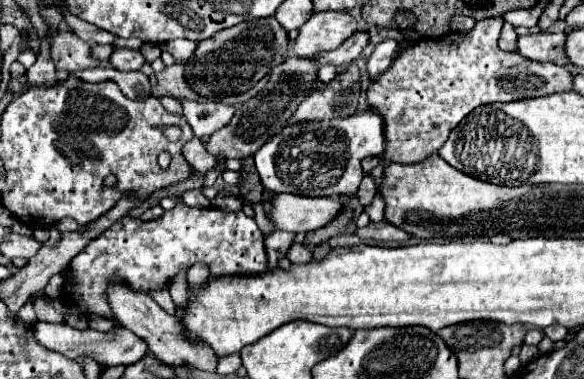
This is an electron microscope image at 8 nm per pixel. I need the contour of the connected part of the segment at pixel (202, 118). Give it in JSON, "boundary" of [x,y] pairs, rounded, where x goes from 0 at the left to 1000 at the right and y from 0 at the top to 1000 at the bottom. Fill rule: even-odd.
{"boundary":[[[313,264],[313,306],[320,311],[330,348],[341,364],[361,359],[365,348],[389,332],[402,296],[406,296],[402,280],[389,280],[389,274],[378,274],[378,269]]]}

